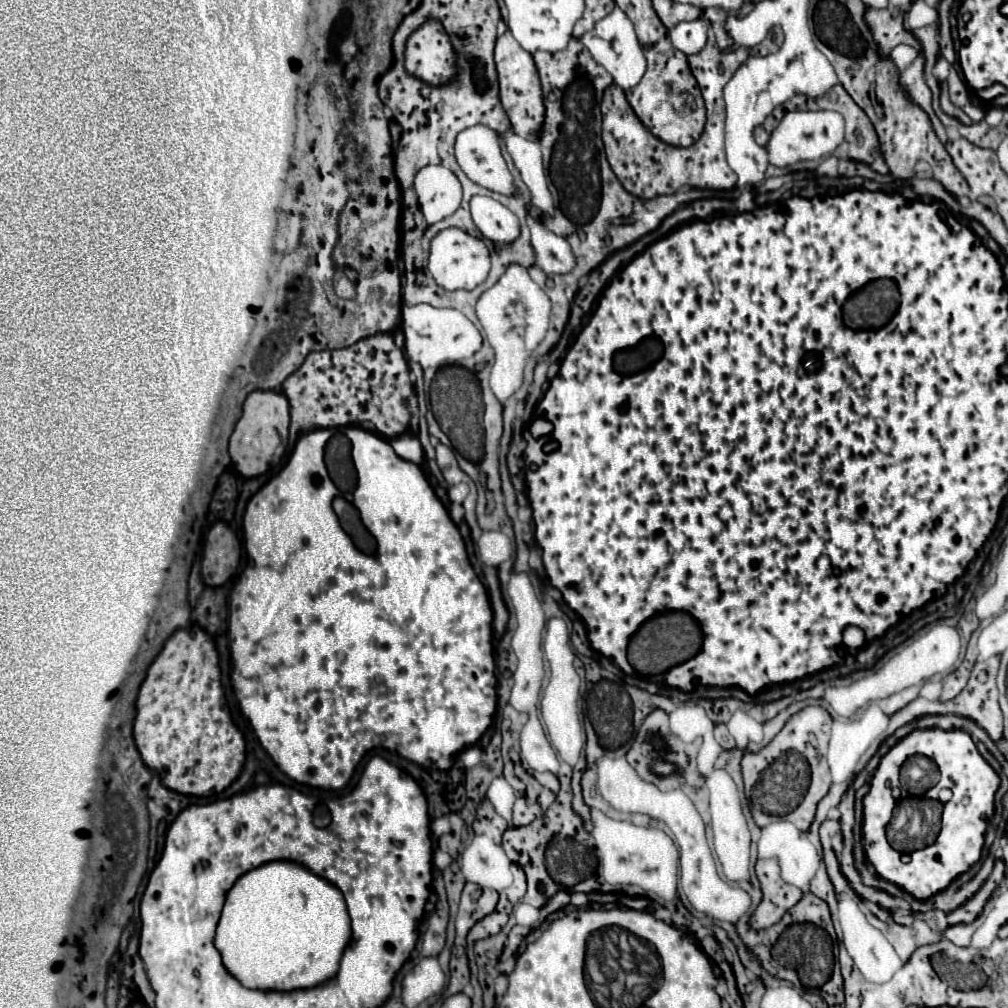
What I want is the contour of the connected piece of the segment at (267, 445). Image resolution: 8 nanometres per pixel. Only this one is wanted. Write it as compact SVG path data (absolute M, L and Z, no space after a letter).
M252 392L244 402L244 412L240 420L236 422L236 428L230 436L228 452L232 458L232 464L236 472L244 478L254 478L260 474L266 474L274 466L280 464L286 444L284 438L288 438L288 400L282 392Z

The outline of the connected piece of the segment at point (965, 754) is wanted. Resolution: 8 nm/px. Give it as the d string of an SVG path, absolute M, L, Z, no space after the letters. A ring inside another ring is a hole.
M928 728L928 730L914 730L906 738L902 738L882 760L876 768L870 792L864 796L864 848L868 862L876 868L876 874L904 892L908 892L912 898L924 902L930 896L944 890L956 876L966 872L972 864L978 862L984 834L986 834L986 818L994 812L994 794L1000 786L998 774L988 766L988 762L978 754L976 744L972 738L962 730L940 730L940 728ZM922 754L934 760L940 768L940 782L936 784L936 790L942 786L950 788L954 792L952 800L944 806L942 812L942 830L936 838L936 842L928 848L922 848L918 852L912 852L910 862L904 864L900 860L900 852L896 852L888 840L886 840L886 824L890 822L894 800L892 800L892 788L900 786L898 774L900 766L906 758Z

